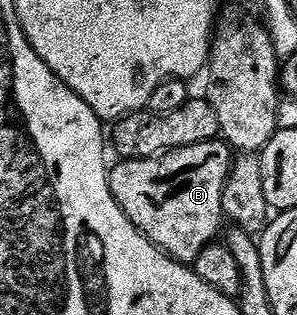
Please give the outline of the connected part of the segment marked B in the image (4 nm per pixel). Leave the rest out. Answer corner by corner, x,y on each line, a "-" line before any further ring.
216,139
206,141
193,147
181,147
171,153
165,153
161,157
149,159
123,159
119,166
110,170
111,194
115,202
125,211
125,215
131,220
144,237
150,239
161,252
179,261
181,264
194,266
197,255
205,251
216,240
219,228
225,225
223,216
223,196
225,195
225,183
231,174
233,150
226,141

